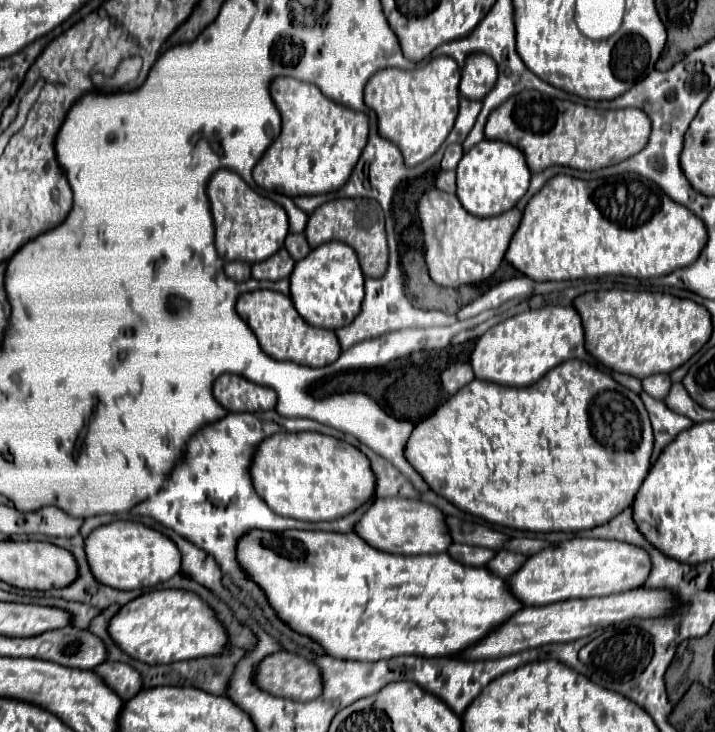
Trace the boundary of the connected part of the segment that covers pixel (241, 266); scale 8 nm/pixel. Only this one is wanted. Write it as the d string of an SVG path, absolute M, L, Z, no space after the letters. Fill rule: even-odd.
M226 263L224 265L224 271L234 281L246 281L246 279L252 277L248 263Z

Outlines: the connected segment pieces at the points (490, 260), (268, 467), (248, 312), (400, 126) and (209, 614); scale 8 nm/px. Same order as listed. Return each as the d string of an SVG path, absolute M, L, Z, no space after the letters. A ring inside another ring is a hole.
M432 189L428 193L424 193L424 197L420 199L418 203L418 217L420 217L420 223L422 223L422 231L424 231L424 243L426 243L426 261L430 261L428 265L428 273L430 277L438 283L438 285L444 285L444 287L458 287L462 285L460 277L458 277L458 265L462 259L472 259L476 263L480 263L484 267L484 277L490 277L502 263L506 251L508 251L508 245L514 237L514 233L518 231L520 227L520 221L522 221L522 211L518 207L502 213L502 215L496 215L496 217L476 217L476 215L470 215L462 203L458 201L456 195L450 195L450 193L444 193L440 189Z
M312 431L268 437L254 455L254 489L268 507L300 521L334 521L376 497L376 475L370 459L358 447Z
M268 289L244 293L238 297L236 311L256 333L262 351L266 355L270 355L272 359L278 359L278 361L288 359L288 361L308 365L308 367L324 367L324 365L334 363L340 357L342 349L340 349L336 333L330 329L320 329L320 327L308 325L294 309L292 299L284 293L268 291Z
M436 57L426 67L412 71L382 69L368 81L364 103L376 111L380 133L398 145L408 167L416 167L432 157L446 141L458 117L458 85L460 69L450 57Z
M156 589L126 603L110 621L110 635L124 653L148 665L220 657L228 647L228 631L220 623L216 611L196 593L184 589Z

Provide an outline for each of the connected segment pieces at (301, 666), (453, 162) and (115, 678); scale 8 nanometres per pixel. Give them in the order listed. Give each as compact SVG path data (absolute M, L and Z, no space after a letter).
M278 651L260 663L256 683L276 695L294 701L310 701L322 695L324 681L320 667L302 655Z
M448 145L446 147L446 153L444 153L444 159L442 159L442 169L456 169L456 165L460 163L464 151L462 151L462 145Z
M102 663L98 665L98 675L124 699L128 701L130 697L134 697L134 693L142 691L142 677L140 673L126 665L126 663Z

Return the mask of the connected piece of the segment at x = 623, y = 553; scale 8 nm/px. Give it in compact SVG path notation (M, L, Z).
M568 539L554 549L530 555L522 569L508 579L512 593L524 605L550 605L574 597L604 597L642 587L652 571L646 549L616 539Z

